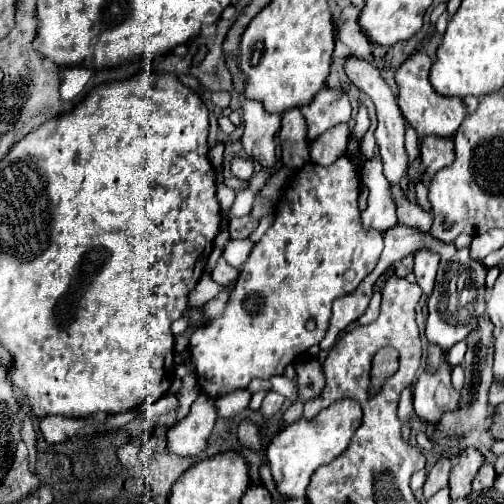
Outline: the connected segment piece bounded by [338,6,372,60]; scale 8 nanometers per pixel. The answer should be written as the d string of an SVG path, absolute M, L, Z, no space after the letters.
M348 6L342 10L338 18L338 36L350 48L352 54L356 54L358 58L372 60L372 46L370 40L358 28L358 14L360 8L356 6Z

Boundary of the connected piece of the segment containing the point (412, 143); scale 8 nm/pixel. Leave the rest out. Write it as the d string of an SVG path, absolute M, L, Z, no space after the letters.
M410 126L406 128L406 152L408 152L408 162L412 164L418 158L418 136Z

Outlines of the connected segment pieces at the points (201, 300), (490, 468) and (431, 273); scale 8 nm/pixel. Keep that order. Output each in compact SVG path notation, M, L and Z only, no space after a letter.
M204 272L198 284L196 284L196 288L194 288L192 294L190 294L190 306L192 306L192 308L204 306L204 304L210 302L220 290L222 290L222 288L213 281L211 272Z
M484 462L482 468L478 470L474 482L472 482L472 492L480 492L480 490L486 490L494 484L496 480L496 472L494 472L494 464L492 462Z
M418 248L414 252L414 274L418 278L418 286L424 294L430 294L434 288L434 278L438 272L440 256L428 248Z

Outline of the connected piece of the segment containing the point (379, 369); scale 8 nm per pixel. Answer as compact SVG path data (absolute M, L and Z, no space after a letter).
M384 348L378 351L372 360L372 372L370 372L370 396L376 394L384 380L392 376L398 370L399 354L394 348Z

